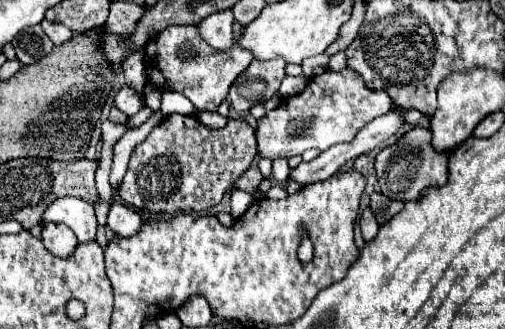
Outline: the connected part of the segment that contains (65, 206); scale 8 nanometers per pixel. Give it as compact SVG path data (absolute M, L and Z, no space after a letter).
M61 197L61 199L53 201L53 205L49 205L49 209L45 211L45 217L43 217L43 223L51 223L51 221L69 225L73 229L73 233L77 235L79 243L89 243L95 239L97 219L95 219L93 205L85 199Z

